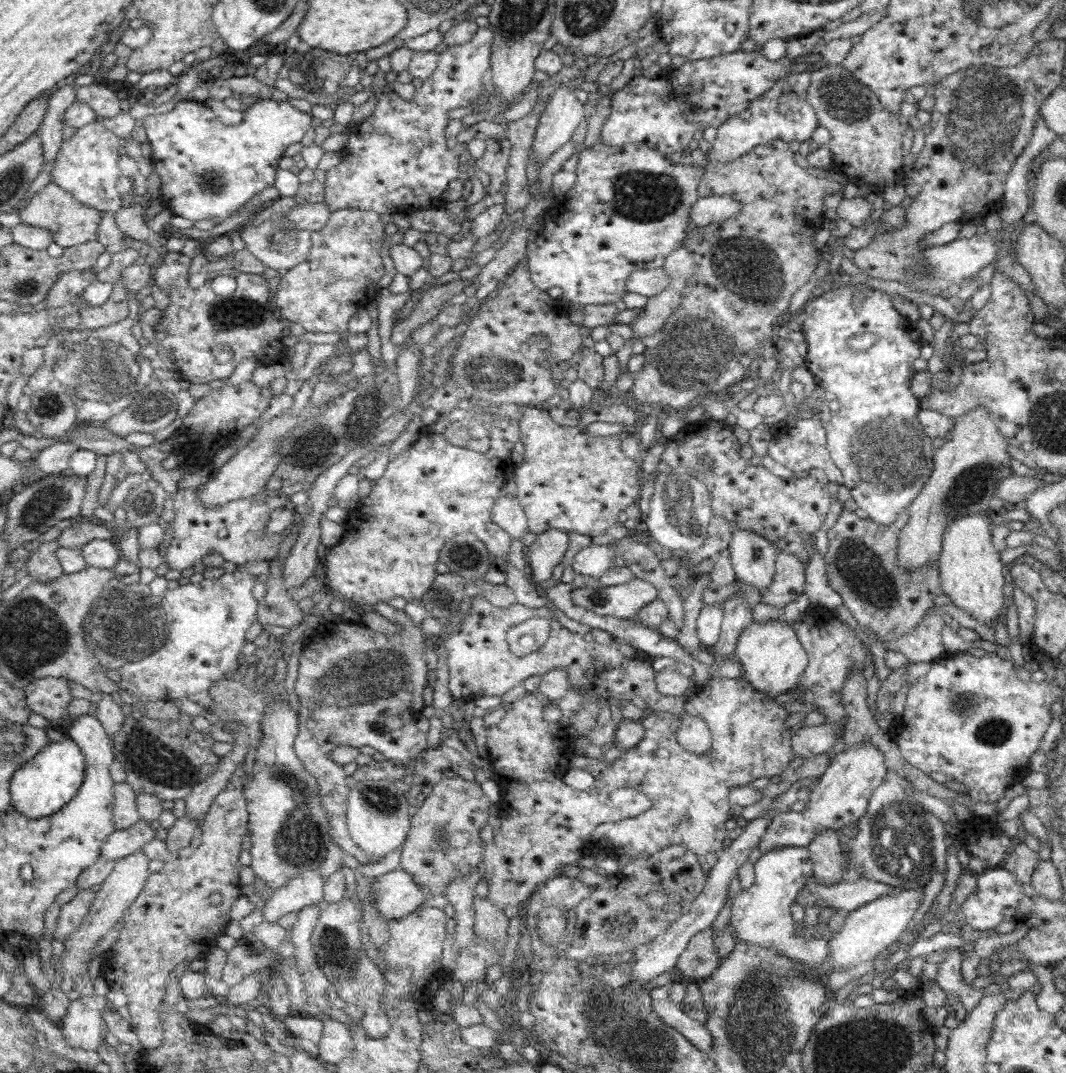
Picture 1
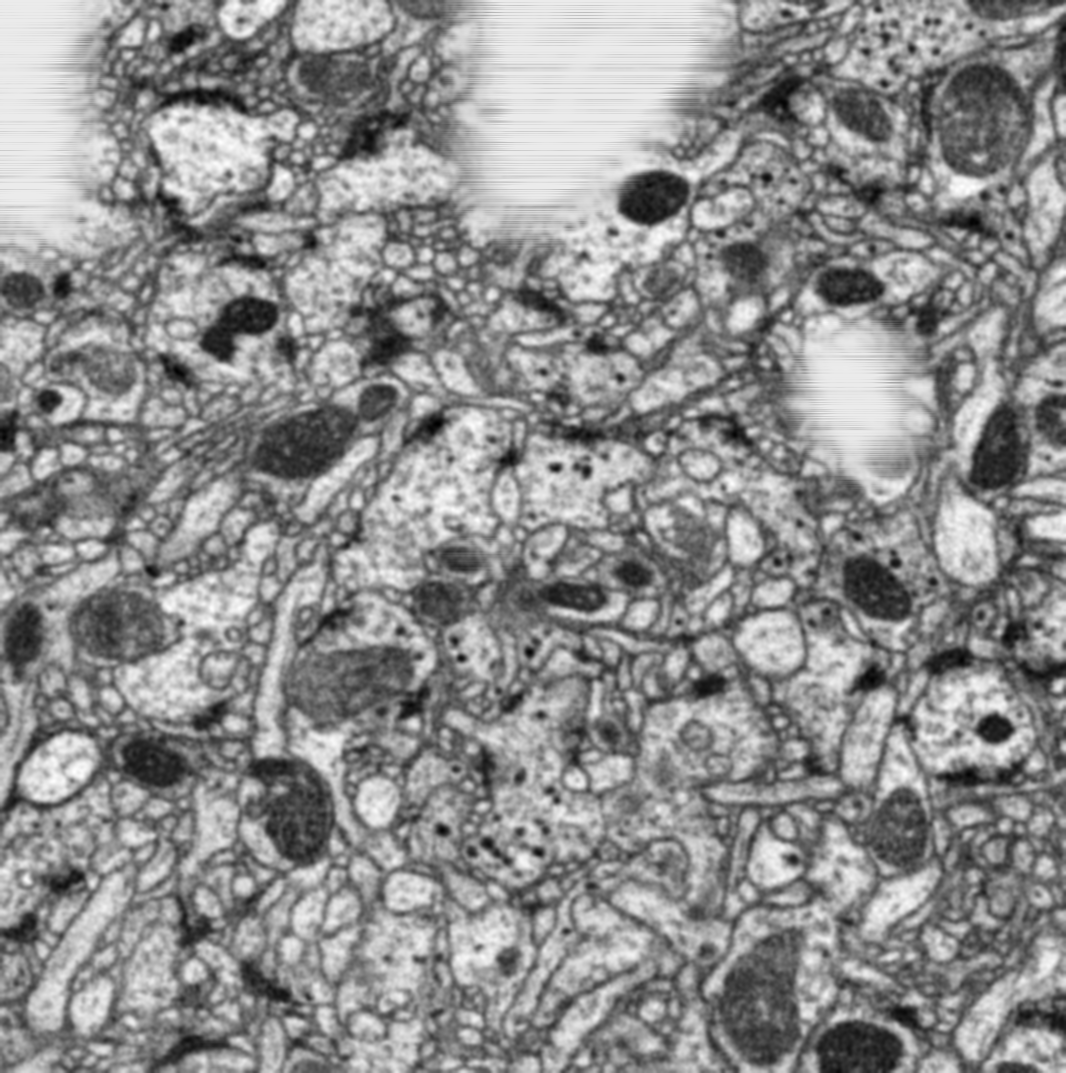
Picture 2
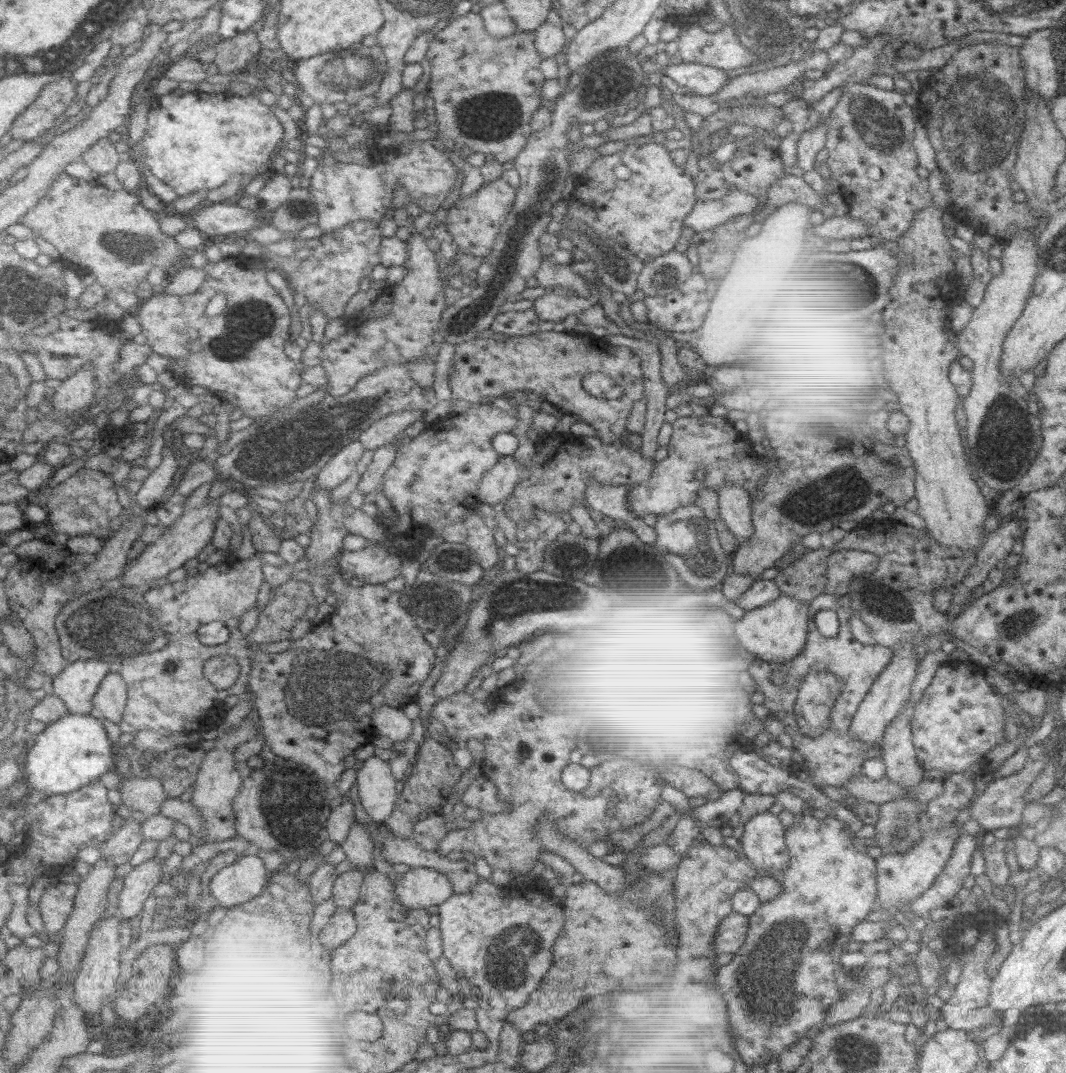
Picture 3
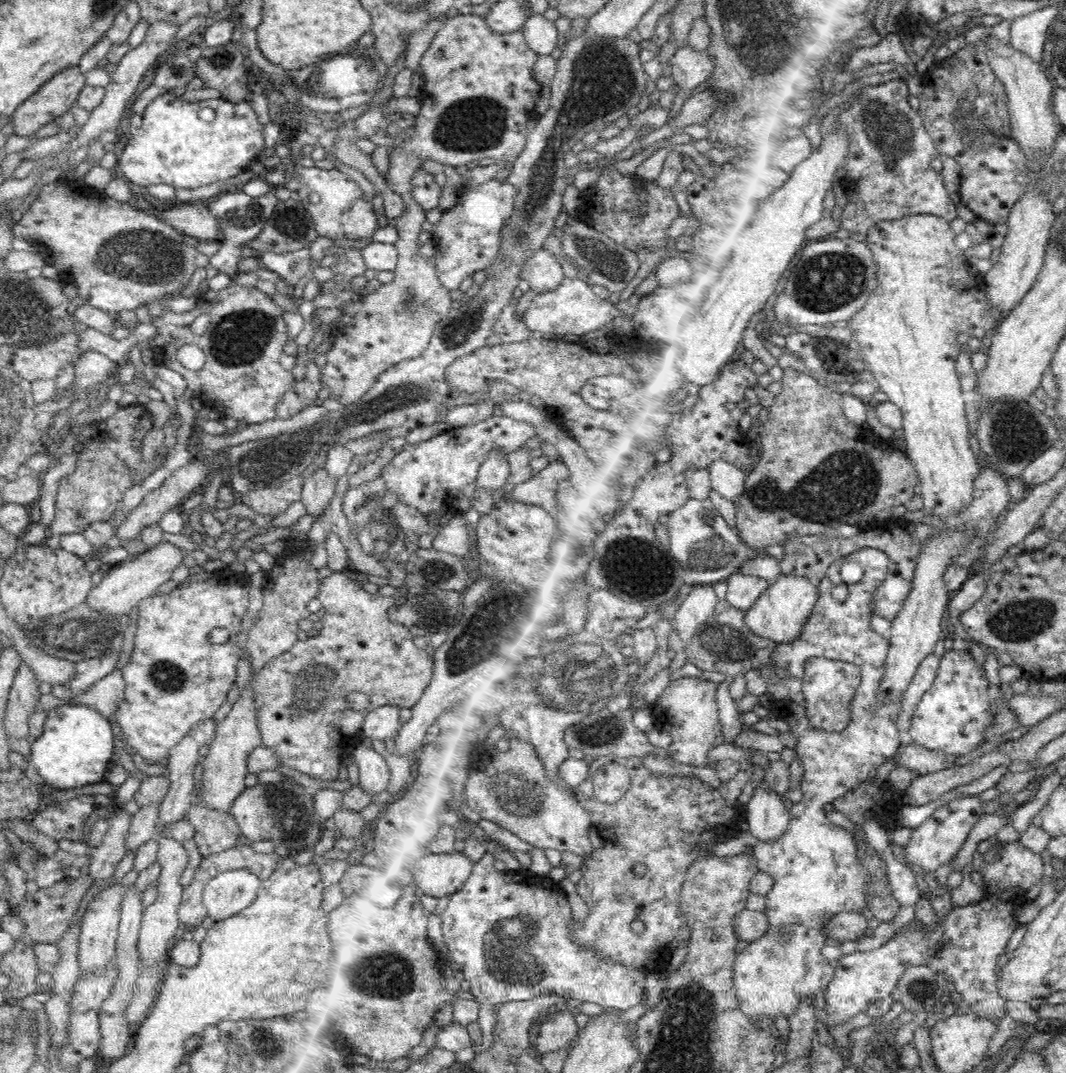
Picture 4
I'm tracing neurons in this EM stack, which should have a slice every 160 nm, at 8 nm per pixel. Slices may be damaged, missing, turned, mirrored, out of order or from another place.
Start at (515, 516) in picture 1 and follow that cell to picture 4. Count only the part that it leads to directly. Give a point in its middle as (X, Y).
(494, 475)

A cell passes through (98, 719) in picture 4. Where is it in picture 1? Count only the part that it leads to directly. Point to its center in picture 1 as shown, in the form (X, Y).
(49, 782)

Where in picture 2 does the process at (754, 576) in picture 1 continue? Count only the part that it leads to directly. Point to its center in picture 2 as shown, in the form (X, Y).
(743, 534)

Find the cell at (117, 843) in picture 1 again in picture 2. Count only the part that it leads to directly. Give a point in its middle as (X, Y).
(134, 834)

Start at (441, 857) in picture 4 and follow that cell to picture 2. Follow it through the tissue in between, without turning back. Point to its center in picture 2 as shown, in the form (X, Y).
(405, 892)

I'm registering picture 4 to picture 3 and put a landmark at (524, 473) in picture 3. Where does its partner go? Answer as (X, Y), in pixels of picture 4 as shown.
(521, 480)

